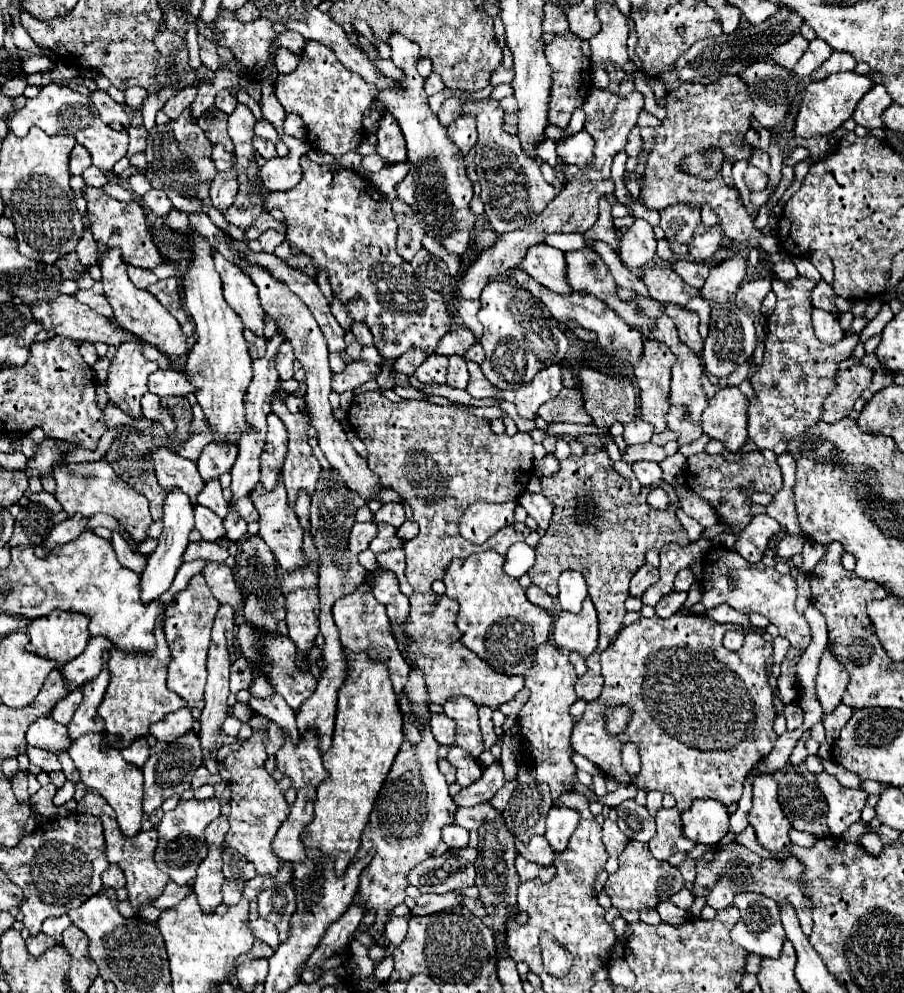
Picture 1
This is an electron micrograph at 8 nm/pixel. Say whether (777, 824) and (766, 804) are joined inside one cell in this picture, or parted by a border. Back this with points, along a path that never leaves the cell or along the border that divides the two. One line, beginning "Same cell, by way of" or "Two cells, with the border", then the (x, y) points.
Same cell, by way of (778, 817)

